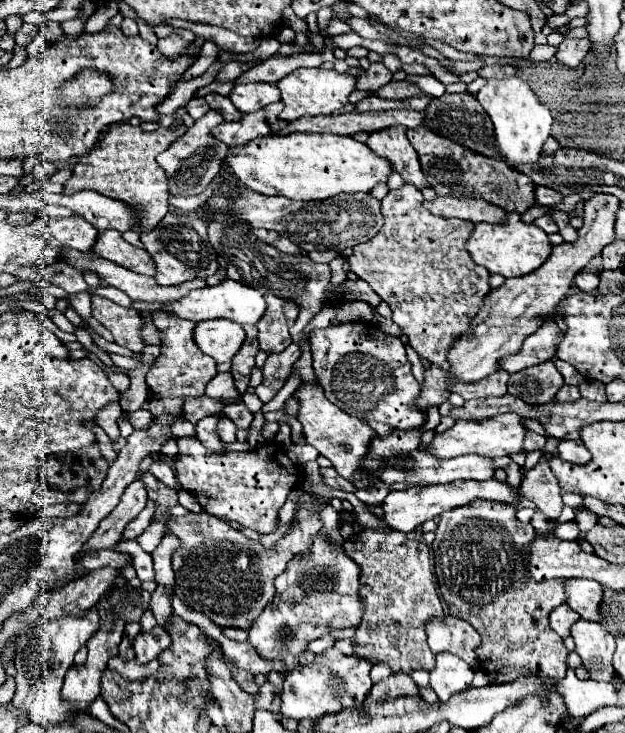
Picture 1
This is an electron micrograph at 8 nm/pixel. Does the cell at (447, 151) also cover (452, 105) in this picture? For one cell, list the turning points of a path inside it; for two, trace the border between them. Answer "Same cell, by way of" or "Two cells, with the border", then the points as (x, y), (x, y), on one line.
Two cells, with the border (421, 125), (429, 128), (434, 134), (439, 134), (442, 138), (447, 138), (456, 144), (470, 148), (470, 150), (478, 154), (499, 159)

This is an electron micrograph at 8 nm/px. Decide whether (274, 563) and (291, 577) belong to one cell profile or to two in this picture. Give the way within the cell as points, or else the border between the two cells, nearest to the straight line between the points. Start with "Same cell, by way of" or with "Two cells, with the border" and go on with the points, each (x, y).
Two cells, with the border (266, 608), (275, 596), (274, 580), (286, 570), (288, 564), (293, 559), (307, 554), (313, 544)

